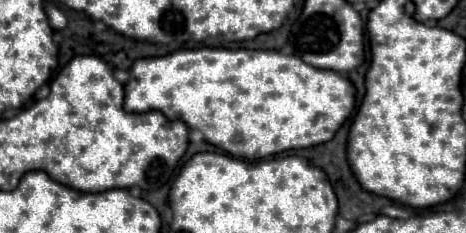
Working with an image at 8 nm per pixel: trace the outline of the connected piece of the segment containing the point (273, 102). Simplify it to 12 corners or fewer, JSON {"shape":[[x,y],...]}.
{"shape":[[277,50],[139,60],[159,110],[247,160],[329,142],[355,86]]}

